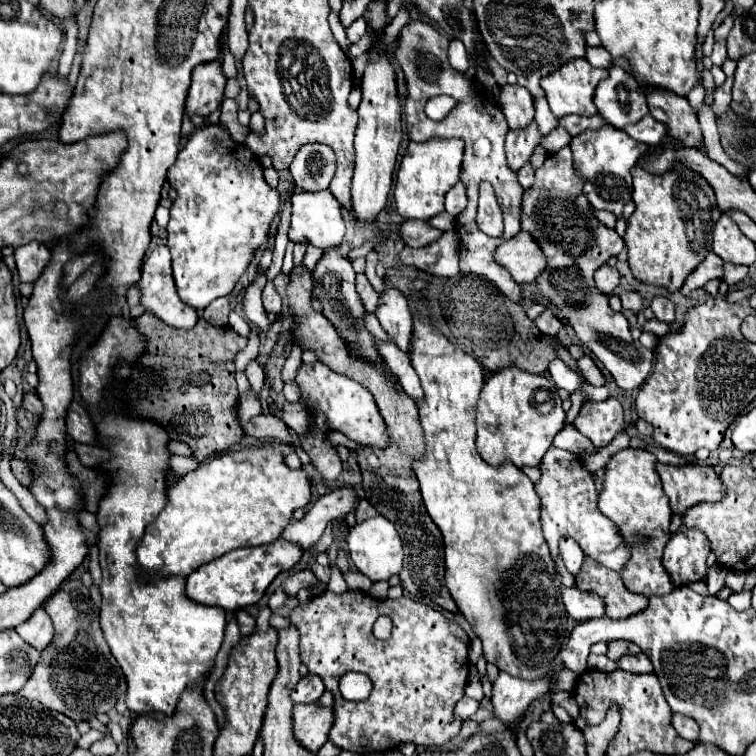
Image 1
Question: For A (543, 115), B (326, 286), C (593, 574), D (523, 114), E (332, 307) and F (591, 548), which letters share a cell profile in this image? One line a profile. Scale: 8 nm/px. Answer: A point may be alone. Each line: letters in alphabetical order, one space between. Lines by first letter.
A
B E
C
D
F

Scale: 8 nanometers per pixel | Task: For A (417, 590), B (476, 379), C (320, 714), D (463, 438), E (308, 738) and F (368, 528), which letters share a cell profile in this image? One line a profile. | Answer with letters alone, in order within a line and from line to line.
A
B D
C E
F

